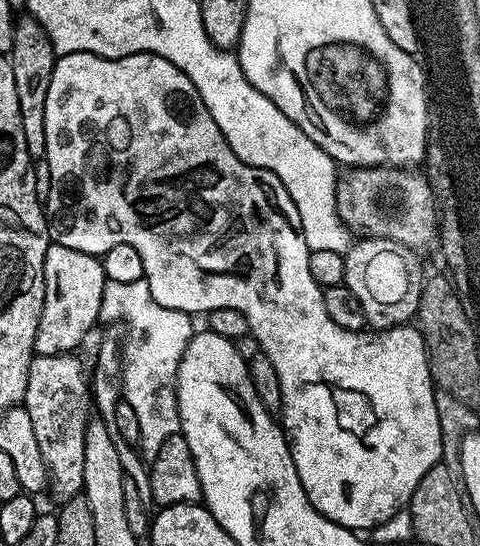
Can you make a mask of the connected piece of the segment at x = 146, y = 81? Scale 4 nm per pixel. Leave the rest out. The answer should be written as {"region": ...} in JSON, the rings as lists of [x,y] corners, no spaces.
{"region":[[[90,52],[57,56],[51,74],[51,86],[47,86],[43,163],[49,167],[49,197],[44,197],[43,207],[45,230],[49,233],[52,243],[71,246],[71,250],[83,250],[98,258],[104,256],[107,250],[111,250],[111,246],[135,246],[135,250],[139,250],[139,258],[143,258],[144,280],[149,283],[151,298],[155,298],[159,306],[190,314],[208,314],[220,308],[230,307],[231,310],[243,314],[250,333],[261,344],[263,355],[271,358],[279,374],[279,420],[289,442],[299,482],[315,510],[319,510],[331,522],[344,528],[371,530],[387,522],[391,514],[402,511],[408,505],[415,494],[415,486],[423,482],[423,474],[427,474],[427,470],[431,470],[436,464],[442,463],[437,393],[433,375],[429,373],[429,352],[425,348],[425,339],[422,338],[421,331],[416,326],[400,326],[381,331],[352,332],[343,330],[343,326],[331,322],[331,314],[327,314],[324,291],[317,285],[315,278],[311,278],[310,251],[301,233],[299,210],[295,210],[291,194],[287,194],[283,182],[279,182],[279,178],[275,178],[273,172],[251,166],[237,157],[235,150],[231,150],[227,138],[223,138],[223,130],[215,126],[215,118],[211,118],[207,106],[203,106],[203,98],[199,98],[195,82],[191,82],[191,78],[187,78],[187,74],[179,70],[179,66],[150,52],[136,52],[114,60]]]}

